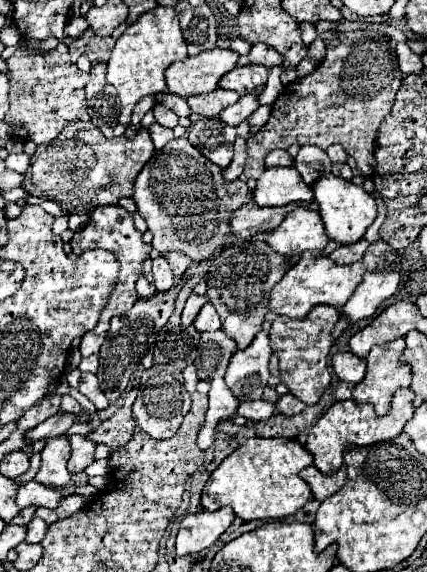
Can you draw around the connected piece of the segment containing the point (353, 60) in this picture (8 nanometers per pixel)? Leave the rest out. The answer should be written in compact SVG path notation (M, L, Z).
M376 31L350 33L322 33L326 43L326 57L306 77L286 85L276 103L268 123L246 139L248 159L244 175L258 179L262 175L264 157L272 149L288 149L290 145L318 145L328 149L338 143L358 163L362 175L374 175L376 133L386 113L390 113L396 91L404 79L398 69L396 53L386 35Z

